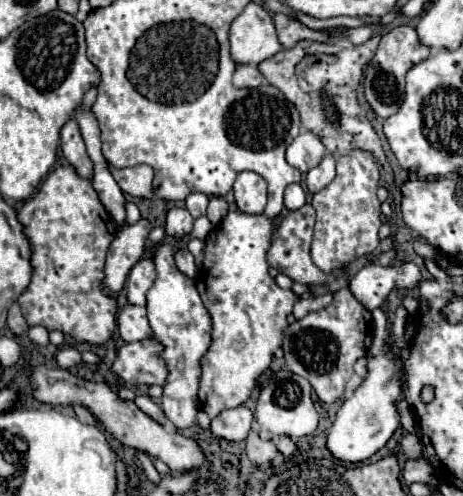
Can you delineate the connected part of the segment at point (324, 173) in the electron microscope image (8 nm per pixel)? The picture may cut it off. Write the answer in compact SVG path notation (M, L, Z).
M325 155L321 163L307 173L307 187L311 193L321 191L325 185L329 185L335 177L335 159L331 155Z

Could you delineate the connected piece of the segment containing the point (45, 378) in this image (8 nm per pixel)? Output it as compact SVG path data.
M37 365L31 371L31 383L33 383L33 397L37 401L47 403L47 405L83 405L83 407L87 407L117 441L121 441L127 447L135 447L137 451L143 451L151 457L161 459L173 471L195 469L195 467L201 467L205 461L203 453L197 449L197 443L193 439L187 439L177 431L169 433L163 425L159 425L157 421L147 417L133 401L119 399L119 395L115 391L111 391L111 387L107 383L93 383L93 381L73 375L67 369L47 367L47 365Z

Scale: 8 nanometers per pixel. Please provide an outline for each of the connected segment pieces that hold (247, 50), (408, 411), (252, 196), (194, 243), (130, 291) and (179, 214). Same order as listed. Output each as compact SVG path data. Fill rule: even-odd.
M253 1L233 21L229 29L229 41L231 55L239 65L259 65L281 51L271 13Z
M401 401L401 403L399 403L399 411L401 411L401 425L403 425L403 429L405 429L407 433L413 433L415 427L417 427L413 409L411 409L405 401Z
M243 171L237 175L237 181L233 185L233 193L235 193L235 201L237 207L243 213L251 213L251 215L259 215L265 211L267 205L267 181L253 173L253 171Z
M193 237L193 239L189 241L189 251L193 253L197 267L201 267L201 263L203 263L203 247L205 247L205 243L203 243L201 239L195 239L195 237Z
M143 257L139 259L133 269L129 271L125 289L127 289L127 301L131 305L145 305L145 293L149 291L149 287L155 281L155 263L153 257Z
M173 207L167 213L167 225L165 225L167 235L175 239L183 239L185 235L191 233L191 229L193 229L193 217L185 207Z

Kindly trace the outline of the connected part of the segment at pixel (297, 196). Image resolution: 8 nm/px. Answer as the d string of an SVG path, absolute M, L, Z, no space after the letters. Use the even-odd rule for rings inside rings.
M293 183L285 189L285 209L289 209L289 211L299 209L305 205L305 201L307 201L307 195L299 183Z

